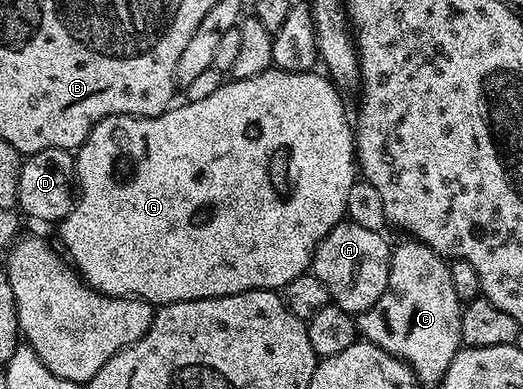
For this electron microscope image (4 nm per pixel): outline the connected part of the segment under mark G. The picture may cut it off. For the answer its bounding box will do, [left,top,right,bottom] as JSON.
[58,67,358,307]

